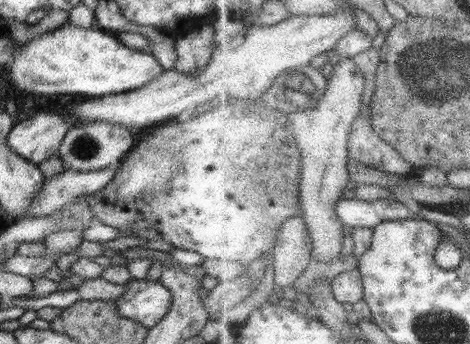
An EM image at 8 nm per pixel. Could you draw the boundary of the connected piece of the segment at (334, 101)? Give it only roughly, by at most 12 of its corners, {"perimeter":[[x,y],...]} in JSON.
{"perimeter":[[335,67],[314,109],[290,114],[313,257],[336,260],[337,208],[353,181],[350,139],[364,71]]}

